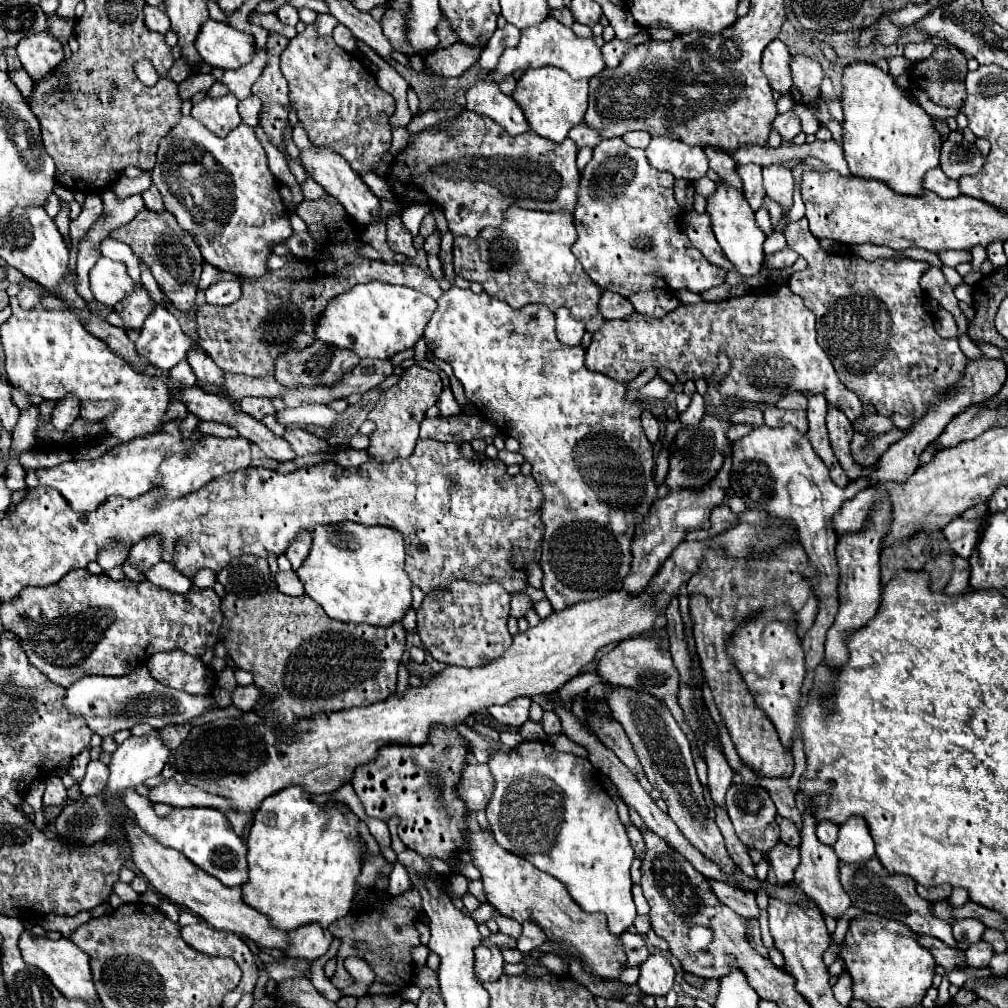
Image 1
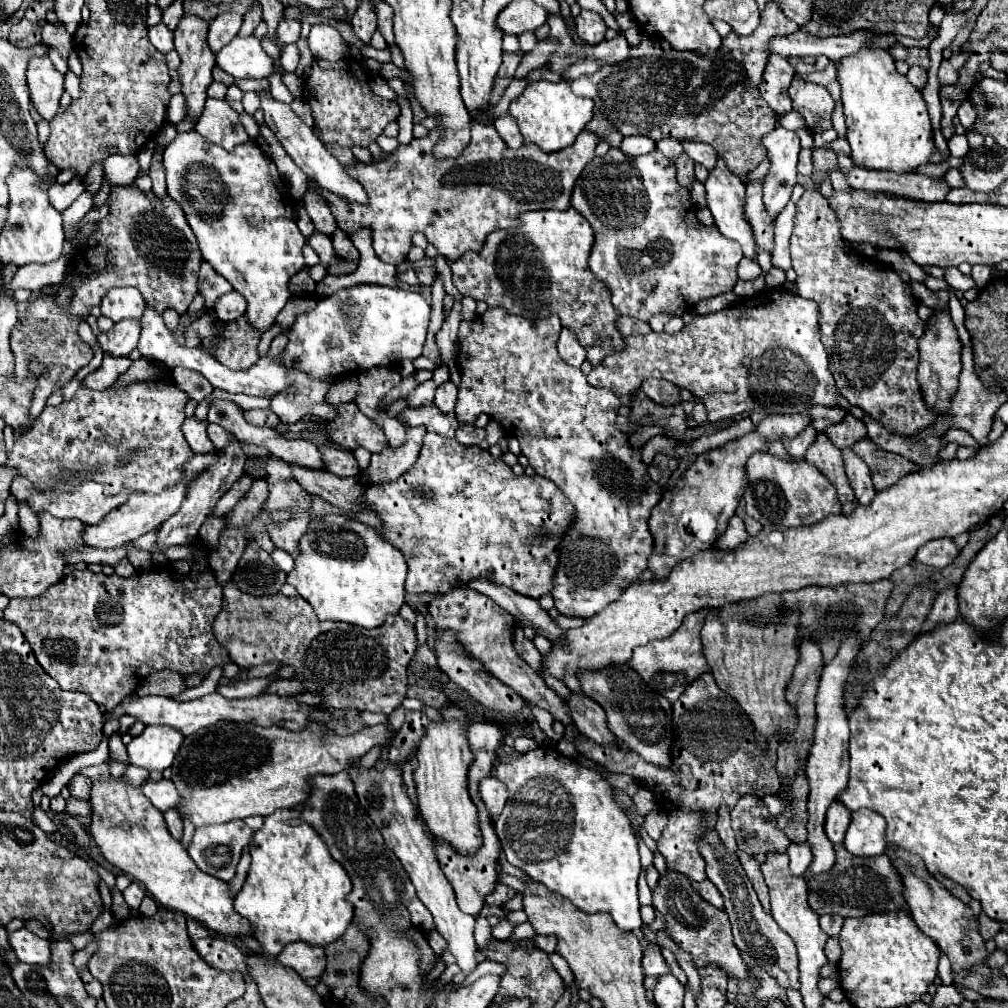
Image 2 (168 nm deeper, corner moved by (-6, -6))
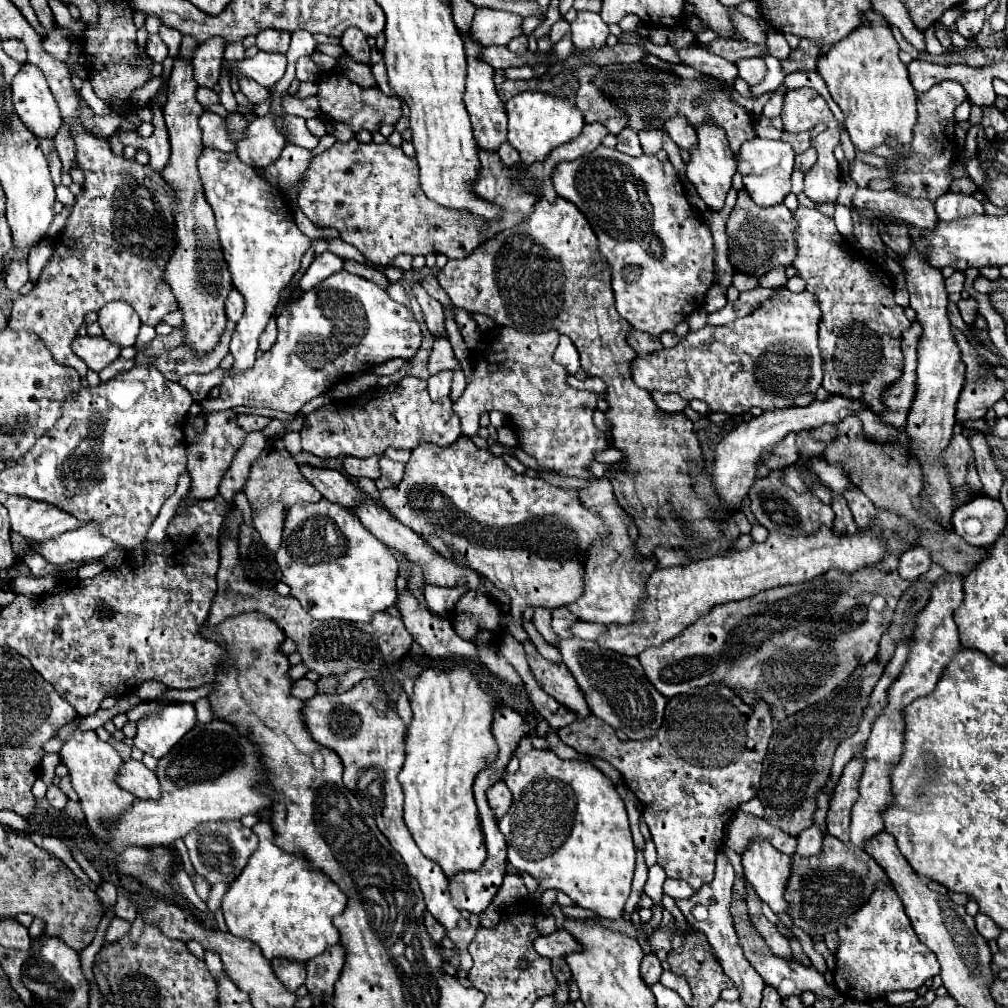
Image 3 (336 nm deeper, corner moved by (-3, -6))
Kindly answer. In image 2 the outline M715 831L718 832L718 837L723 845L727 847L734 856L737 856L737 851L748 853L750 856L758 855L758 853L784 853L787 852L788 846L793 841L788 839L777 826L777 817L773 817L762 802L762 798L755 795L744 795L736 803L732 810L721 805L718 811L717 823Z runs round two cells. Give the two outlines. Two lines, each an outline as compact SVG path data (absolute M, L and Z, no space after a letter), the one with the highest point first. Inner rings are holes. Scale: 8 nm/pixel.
M744 795L729 812L737 847L743 853L784 853L793 843L779 829L777 817L768 812L761 797Z
M721 805L719 808L715 831L718 832L718 837L723 845L727 847L727 850L736 857L739 849L731 826L730 812L725 805Z

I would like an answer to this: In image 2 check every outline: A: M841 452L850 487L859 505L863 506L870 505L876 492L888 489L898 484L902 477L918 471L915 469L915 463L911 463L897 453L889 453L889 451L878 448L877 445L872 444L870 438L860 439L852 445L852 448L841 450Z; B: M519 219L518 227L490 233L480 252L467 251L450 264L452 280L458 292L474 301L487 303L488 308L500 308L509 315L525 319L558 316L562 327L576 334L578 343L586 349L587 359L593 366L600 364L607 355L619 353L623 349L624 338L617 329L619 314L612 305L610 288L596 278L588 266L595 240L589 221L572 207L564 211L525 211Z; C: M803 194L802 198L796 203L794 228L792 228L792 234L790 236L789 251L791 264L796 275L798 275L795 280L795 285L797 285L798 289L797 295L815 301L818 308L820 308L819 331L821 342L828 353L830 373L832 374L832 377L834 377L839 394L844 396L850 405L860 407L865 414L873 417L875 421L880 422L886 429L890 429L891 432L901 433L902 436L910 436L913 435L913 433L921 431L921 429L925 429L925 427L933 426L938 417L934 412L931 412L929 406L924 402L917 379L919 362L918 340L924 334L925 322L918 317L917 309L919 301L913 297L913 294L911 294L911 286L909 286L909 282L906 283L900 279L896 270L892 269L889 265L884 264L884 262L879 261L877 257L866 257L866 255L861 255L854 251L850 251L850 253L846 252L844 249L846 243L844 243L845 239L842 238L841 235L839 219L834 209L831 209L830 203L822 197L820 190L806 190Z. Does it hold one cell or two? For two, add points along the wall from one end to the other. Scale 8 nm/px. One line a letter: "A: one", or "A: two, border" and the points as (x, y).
A: two, border (852, 448), (851, 450), (869, 468), (872, 486), (877, 491)
B: one
C: one

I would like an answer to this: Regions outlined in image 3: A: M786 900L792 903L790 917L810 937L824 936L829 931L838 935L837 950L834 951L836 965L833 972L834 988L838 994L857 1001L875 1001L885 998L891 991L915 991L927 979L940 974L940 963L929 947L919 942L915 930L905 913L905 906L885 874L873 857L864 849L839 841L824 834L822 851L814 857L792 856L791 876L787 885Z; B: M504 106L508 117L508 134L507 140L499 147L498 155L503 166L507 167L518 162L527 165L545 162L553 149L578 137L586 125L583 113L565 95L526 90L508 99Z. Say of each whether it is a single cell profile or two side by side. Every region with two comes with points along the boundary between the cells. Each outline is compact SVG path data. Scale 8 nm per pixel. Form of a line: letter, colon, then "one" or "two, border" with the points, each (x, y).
A: two, border (891, 886), (880, 883), (869, 899), (843, 920), (836, 930)
B: two, border (507, 139), (518, 151), (520, 161)

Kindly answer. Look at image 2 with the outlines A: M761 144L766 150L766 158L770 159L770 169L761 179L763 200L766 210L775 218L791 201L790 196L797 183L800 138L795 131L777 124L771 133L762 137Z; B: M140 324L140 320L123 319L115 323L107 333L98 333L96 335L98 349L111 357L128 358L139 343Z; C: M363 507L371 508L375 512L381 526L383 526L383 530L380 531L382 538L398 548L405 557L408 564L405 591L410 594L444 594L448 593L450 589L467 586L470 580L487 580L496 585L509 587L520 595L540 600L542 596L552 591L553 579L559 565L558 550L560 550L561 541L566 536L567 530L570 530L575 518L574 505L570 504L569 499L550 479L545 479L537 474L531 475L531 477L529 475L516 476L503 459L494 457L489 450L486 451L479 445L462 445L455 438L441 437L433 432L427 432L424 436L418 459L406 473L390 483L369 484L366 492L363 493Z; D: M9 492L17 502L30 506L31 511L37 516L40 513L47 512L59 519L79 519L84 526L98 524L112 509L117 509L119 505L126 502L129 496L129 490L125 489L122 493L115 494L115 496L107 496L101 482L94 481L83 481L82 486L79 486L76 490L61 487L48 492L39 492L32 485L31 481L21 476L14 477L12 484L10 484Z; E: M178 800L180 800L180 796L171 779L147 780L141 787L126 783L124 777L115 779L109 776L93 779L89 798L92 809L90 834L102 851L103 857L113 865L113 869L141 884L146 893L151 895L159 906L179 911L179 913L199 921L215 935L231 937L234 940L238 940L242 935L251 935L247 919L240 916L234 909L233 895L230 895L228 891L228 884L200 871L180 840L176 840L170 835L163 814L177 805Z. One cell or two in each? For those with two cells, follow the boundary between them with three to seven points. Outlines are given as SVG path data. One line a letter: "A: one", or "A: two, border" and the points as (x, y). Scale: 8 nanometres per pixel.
A: one
B: one
C: one
D: one
E: two, border (141, 787), (143, 794), (163, 813)

